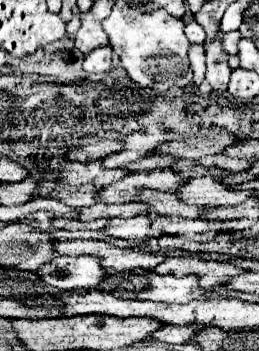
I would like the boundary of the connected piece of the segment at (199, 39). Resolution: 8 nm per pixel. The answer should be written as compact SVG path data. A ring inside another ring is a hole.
M190 21L190 23L186 25L186 37L188 37L190 43L204 43L206 33L204 33L204 29L202 29L196 21Z

